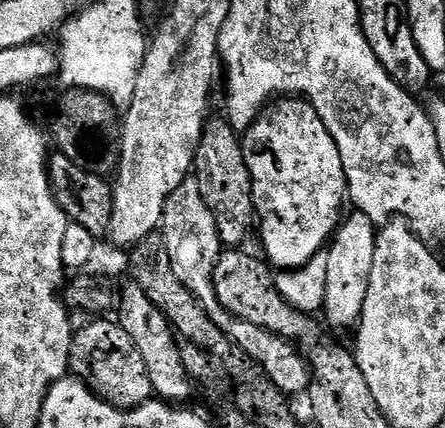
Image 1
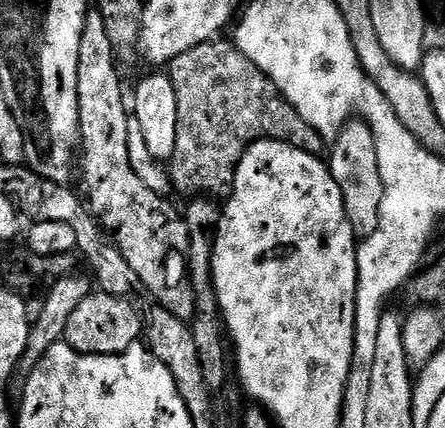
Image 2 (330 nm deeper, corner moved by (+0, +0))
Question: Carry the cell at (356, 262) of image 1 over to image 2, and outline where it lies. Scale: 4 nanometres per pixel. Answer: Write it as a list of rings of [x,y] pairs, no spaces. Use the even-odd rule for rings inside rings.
[[[345,124],[336,137],[332,148],[330,167],[334,182],[338,182],[338,190],[342,190],[342,198],[346,206],[346,218],[352,223],[352,232],[357,238],[367,238],[378,230],[378,218],[384,201],[384,173],[382,171],[382,153],[376,148],[372,124]]]

